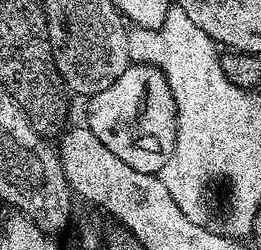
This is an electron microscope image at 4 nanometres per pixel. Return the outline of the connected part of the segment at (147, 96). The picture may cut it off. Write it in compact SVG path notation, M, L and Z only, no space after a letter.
M132 62L125 73L121 73L121 77L109 85L109 89L101 89L101 93L90 96L88 103L91 104L87 107L85 126L93 133L93 137L97 137L97 141L101 141L101 145L105 145L105 149L111 150L116 157L121 157L125 165L140 173L158 175L159 170L169 161L177 137L173 93L169 89L169 81L165 81L159 68L150 67L148 63Z

